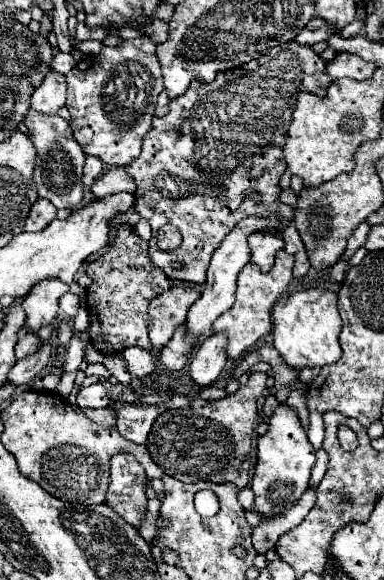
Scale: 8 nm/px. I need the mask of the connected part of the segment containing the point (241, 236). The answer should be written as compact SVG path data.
M247 217L243 219L221 243L221 247L215 251L211 263L209 263L209 269L207 269L207 281L205 281L205 287L203 287L203 293L201 297L189 307L187 311L187 337L195 339L197 343L211 337L213 335L213 323L215 319L227 311L229 307L233 307L235 303L235 283L237 283L237 275L239 271L249 263L249 245L247 245L247 237L255 231L269 231L269 229L275 229L277 227L277 219L275 217Z

